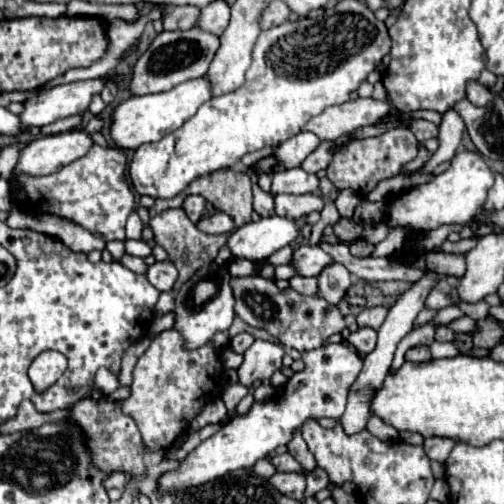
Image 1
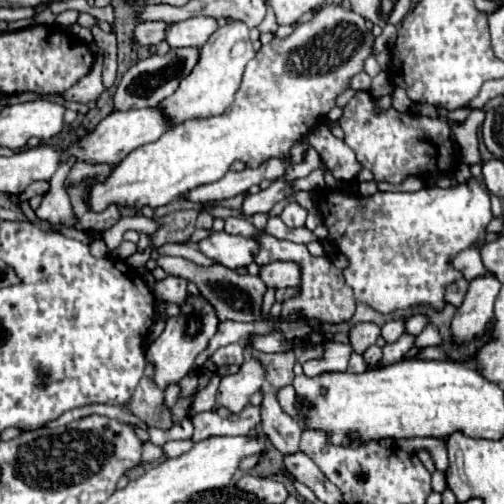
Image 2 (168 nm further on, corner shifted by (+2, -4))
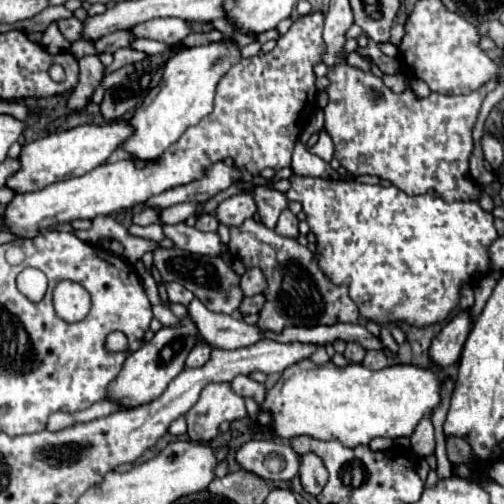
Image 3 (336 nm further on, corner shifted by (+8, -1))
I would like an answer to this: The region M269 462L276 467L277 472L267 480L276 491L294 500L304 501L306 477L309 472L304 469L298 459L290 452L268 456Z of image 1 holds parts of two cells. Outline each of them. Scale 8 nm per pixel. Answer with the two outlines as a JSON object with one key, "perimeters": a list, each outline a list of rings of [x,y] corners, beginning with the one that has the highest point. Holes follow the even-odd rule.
{"perimeters":[[[[285,452],[279,455],[272,454],[268,456],[269,462],[276,467],[277,471],[280,472],[297,472],[300,474],[304,474],[304,476],[308,476],[309,472],[304,469],[302,464],[298,462],[298,459],[290,452]]],[[[277,471],[267,482],[269,482],[269,485],[274,486],[280,494],[294,498],[294,500],[304,501],[306,477],[304,474],[297,472],[286,473]]]]}

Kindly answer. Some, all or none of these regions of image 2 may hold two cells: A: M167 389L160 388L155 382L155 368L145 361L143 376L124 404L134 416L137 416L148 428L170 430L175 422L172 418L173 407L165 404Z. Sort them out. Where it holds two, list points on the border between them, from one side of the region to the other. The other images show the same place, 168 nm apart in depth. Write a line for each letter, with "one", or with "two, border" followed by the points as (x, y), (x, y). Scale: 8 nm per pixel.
A: one

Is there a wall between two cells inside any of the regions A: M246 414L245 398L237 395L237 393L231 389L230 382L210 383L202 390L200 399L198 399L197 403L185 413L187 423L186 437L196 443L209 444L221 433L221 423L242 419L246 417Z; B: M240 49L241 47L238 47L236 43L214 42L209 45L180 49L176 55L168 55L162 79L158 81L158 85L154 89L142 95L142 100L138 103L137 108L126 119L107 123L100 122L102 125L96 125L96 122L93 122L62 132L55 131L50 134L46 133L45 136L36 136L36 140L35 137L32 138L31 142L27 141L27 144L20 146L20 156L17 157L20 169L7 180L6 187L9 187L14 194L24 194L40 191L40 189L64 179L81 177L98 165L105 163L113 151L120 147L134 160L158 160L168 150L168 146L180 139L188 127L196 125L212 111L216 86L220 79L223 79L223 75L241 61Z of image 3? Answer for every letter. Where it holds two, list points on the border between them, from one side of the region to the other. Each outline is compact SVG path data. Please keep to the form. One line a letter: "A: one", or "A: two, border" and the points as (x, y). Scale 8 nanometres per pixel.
A: one
B: two, border (127, 118), (132, 132), (120, 146)

